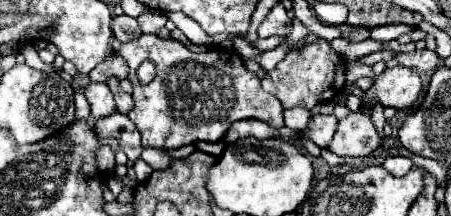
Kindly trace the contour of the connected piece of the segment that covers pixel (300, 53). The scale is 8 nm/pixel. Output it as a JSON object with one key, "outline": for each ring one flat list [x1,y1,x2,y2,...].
{"outline":[[318,40,316,44,306,44,302,48,292,48,284,60,280,60,266,76,262,78,262,88,274,94,284,108,304,106,314,108,326,100,332,100,346,84,346,62,340,58,328,42]]}

